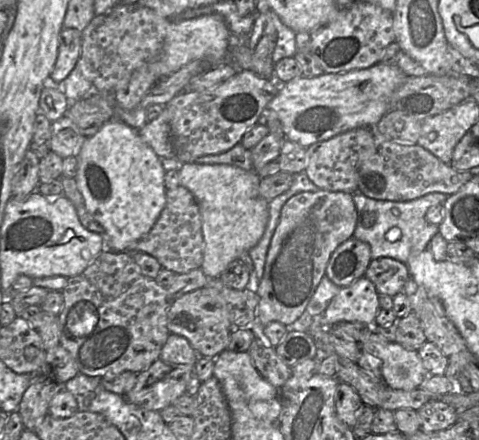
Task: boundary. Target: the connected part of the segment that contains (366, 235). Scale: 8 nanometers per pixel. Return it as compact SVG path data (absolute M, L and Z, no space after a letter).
M359 191L353 193L353 201L359 217L362 213L376 213L376 222L372 227L364 227L358 218L353 237L366 242L371 248L371 258L389 257L406 264L413 254L424 251L431 238L439 232L439 226L426 220L427 210L447 199L441 192L431 192L409 201L388 201L369 198Z

